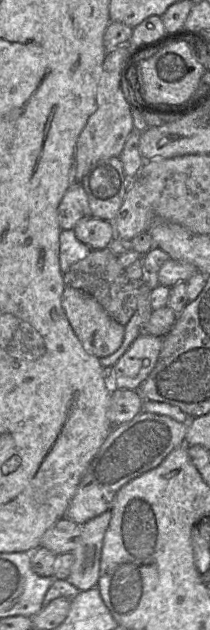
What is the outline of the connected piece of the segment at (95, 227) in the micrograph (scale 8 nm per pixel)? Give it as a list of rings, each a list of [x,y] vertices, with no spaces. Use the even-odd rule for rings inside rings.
[[[95,217],[82,219],[75,226],[74,232],[76,238],[89,246],[92,251],[109,247],[115,237],[113,222]]]

